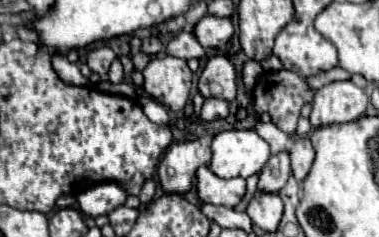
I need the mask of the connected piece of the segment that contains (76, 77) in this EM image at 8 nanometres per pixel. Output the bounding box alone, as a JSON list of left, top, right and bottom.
[53,53,87,85]

